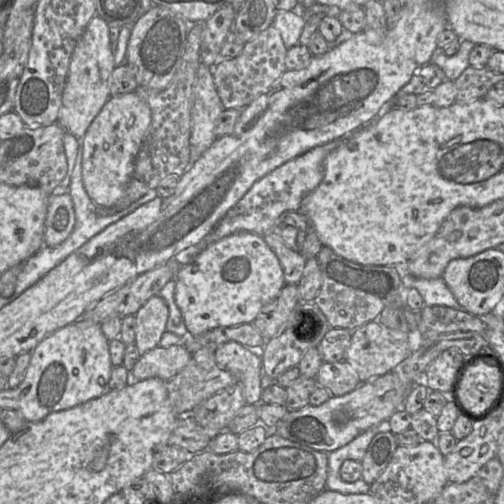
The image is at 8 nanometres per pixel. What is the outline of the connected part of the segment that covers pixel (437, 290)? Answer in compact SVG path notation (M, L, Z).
M403 265L401 283L404 288L415 288L423 298L425 305L448 306L457 310L464 310L444 282L442 276L433 279L415 277L405 271Z

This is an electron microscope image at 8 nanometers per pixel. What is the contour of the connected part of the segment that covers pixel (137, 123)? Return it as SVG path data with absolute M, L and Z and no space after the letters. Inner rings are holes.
M133 92L110 97L88 127L83 137L82 179L97 207L113 208L124 196L151 120L149 106Z

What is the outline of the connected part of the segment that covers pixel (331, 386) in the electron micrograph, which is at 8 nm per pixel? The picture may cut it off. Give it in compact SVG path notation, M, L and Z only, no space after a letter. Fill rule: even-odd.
M343 361L323 362L317 376L317 384L325 387L331 396L341 396L354 390L361 382L349 365Z

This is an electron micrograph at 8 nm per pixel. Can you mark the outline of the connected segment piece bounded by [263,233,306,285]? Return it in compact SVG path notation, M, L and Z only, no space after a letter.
M267 233L263 238L280 262L285 284L297 285L302 278L306 258L285 245L282 239L276 234Z

